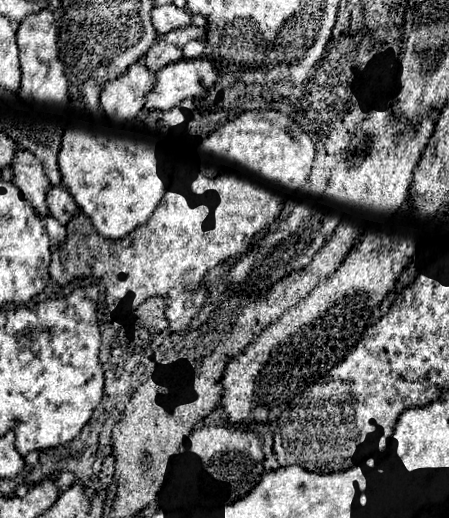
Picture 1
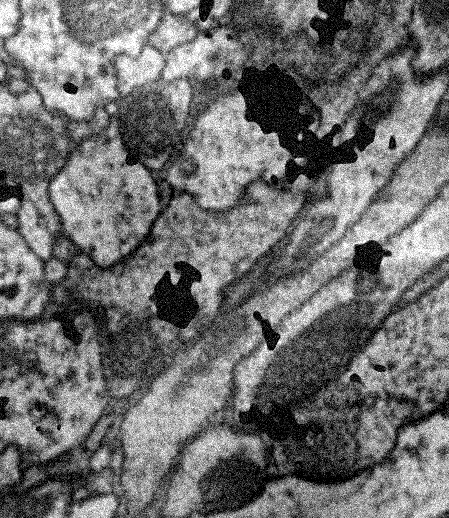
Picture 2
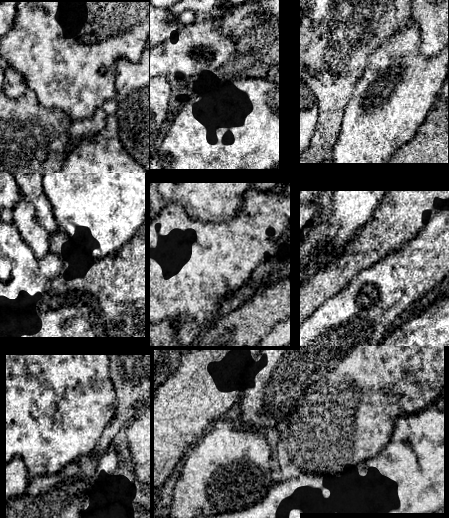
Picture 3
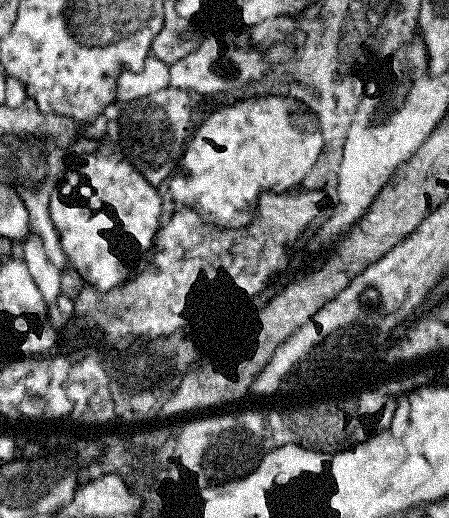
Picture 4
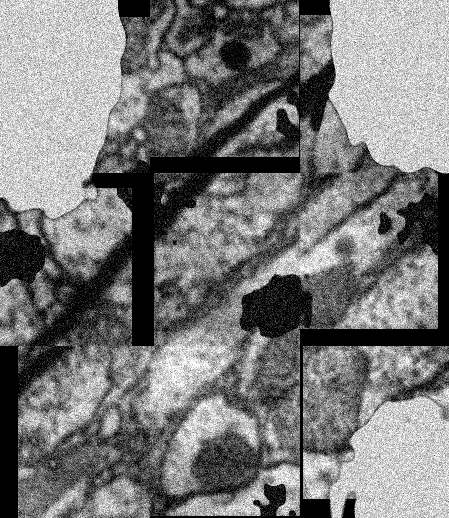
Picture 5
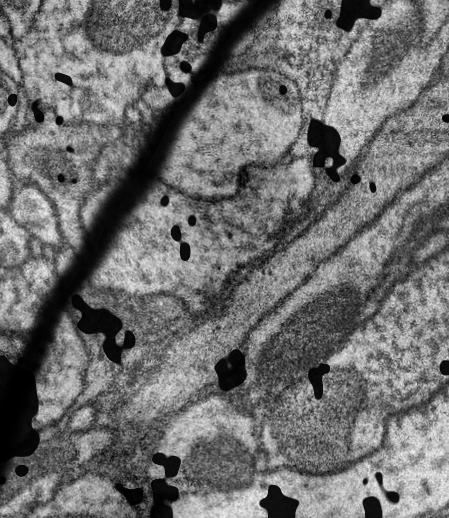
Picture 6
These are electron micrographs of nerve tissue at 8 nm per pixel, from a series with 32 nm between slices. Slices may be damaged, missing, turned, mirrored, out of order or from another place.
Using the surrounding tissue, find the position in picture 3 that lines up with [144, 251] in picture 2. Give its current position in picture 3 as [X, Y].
[138, 242]

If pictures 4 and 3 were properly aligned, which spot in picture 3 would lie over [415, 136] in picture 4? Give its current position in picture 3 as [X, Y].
[412, 114]

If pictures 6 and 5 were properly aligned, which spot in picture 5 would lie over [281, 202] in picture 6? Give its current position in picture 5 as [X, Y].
[287, 196]

